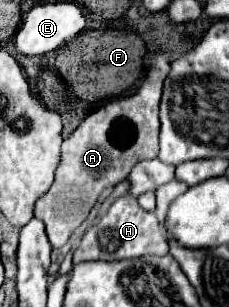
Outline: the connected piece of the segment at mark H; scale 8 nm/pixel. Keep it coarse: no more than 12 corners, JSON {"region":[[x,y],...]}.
{"region":[[120,197],[81,239],[73,263],[165,255],[155,213]]}

